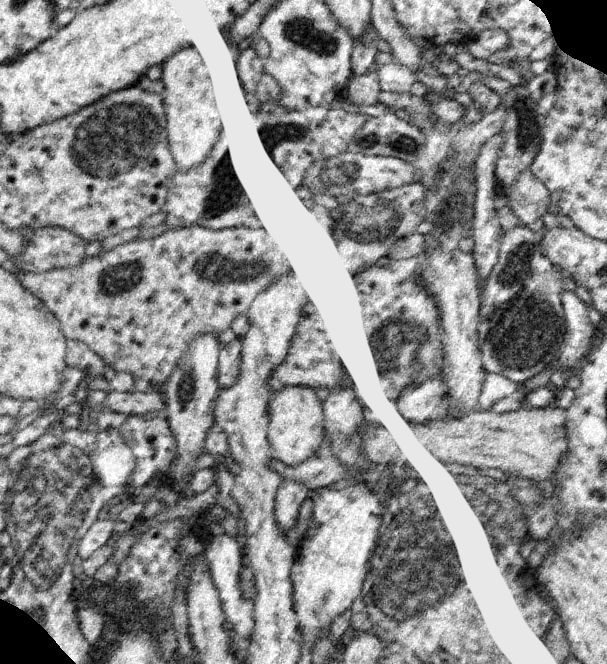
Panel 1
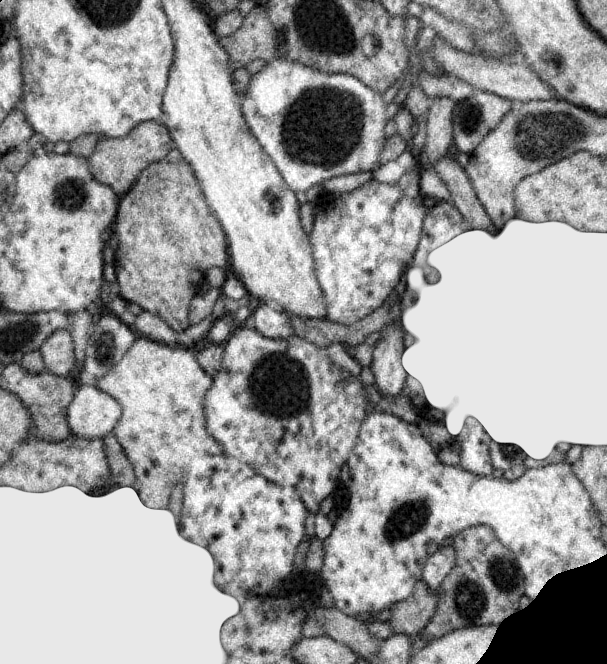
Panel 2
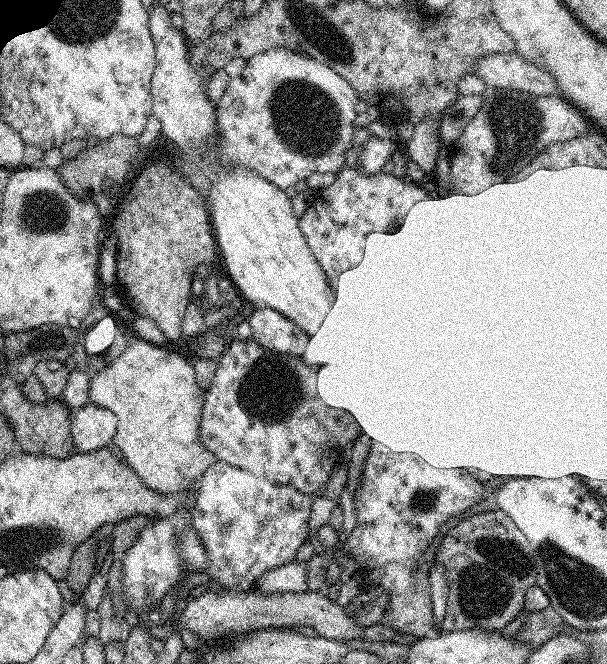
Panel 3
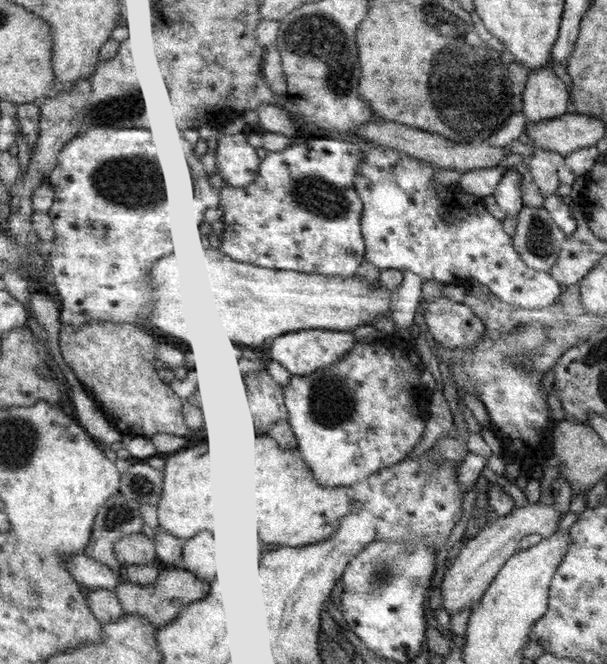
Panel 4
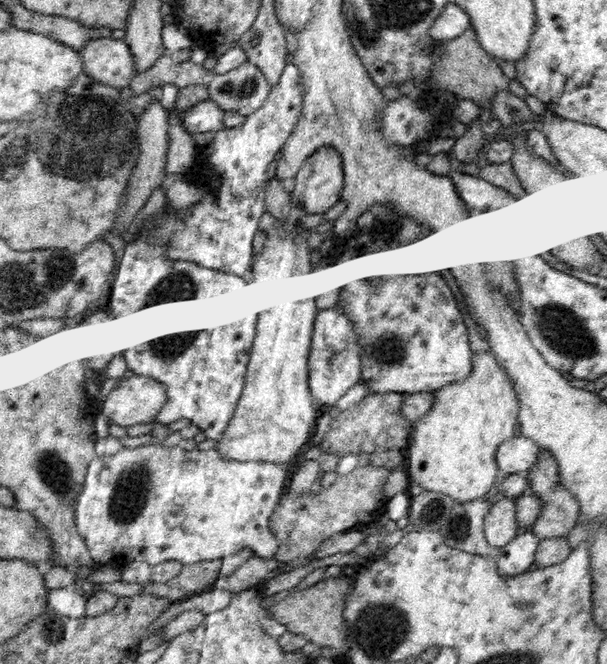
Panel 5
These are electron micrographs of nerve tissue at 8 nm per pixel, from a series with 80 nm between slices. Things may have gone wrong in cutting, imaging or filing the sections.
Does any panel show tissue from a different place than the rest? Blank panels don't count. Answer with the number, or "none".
1

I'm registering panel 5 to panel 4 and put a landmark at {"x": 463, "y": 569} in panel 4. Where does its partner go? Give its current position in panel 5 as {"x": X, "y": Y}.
{"x": 571, "y": 255}

